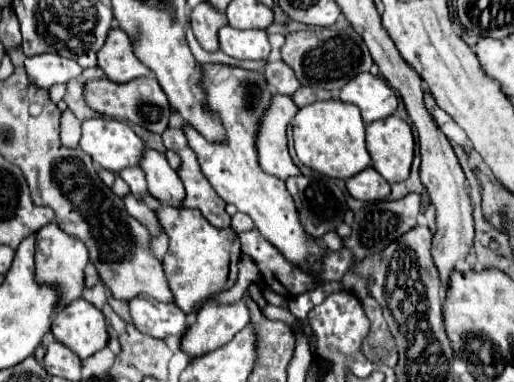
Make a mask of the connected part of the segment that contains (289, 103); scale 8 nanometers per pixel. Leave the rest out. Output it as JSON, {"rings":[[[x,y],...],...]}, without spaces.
{"rings":[[[273,94],[271,108],[261,118],[259,134],[257,134],[257,152],[261,168],[277,176],[279,180],[287,180],[289,176],[299,176],[299,168],[293,164],[287,150],[287,124],[297,114],[297,106],[289,96]]]}

